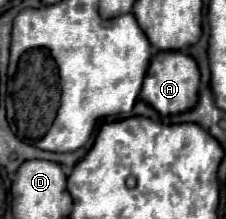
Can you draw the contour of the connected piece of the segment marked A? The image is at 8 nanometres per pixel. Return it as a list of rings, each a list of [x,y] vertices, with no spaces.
[[[158,51],[150,59],[150,67],[144,77],[140,99],[150,103],[160,115],[176,115],[196,105],[198,83],[200,83],[200,71],[198,71],[196,61],[190,55],[182,51]]]

